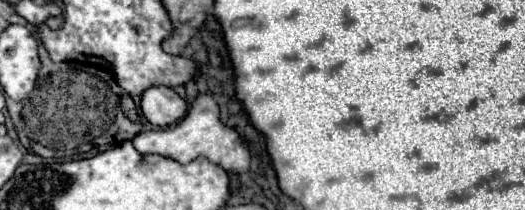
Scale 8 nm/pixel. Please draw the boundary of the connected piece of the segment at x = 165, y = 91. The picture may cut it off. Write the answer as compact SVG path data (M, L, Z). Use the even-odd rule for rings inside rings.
M153 86L147 88L143 94L141 112L151 124L165 128L179 122L187 114L187 104L175 90L165 86Z

